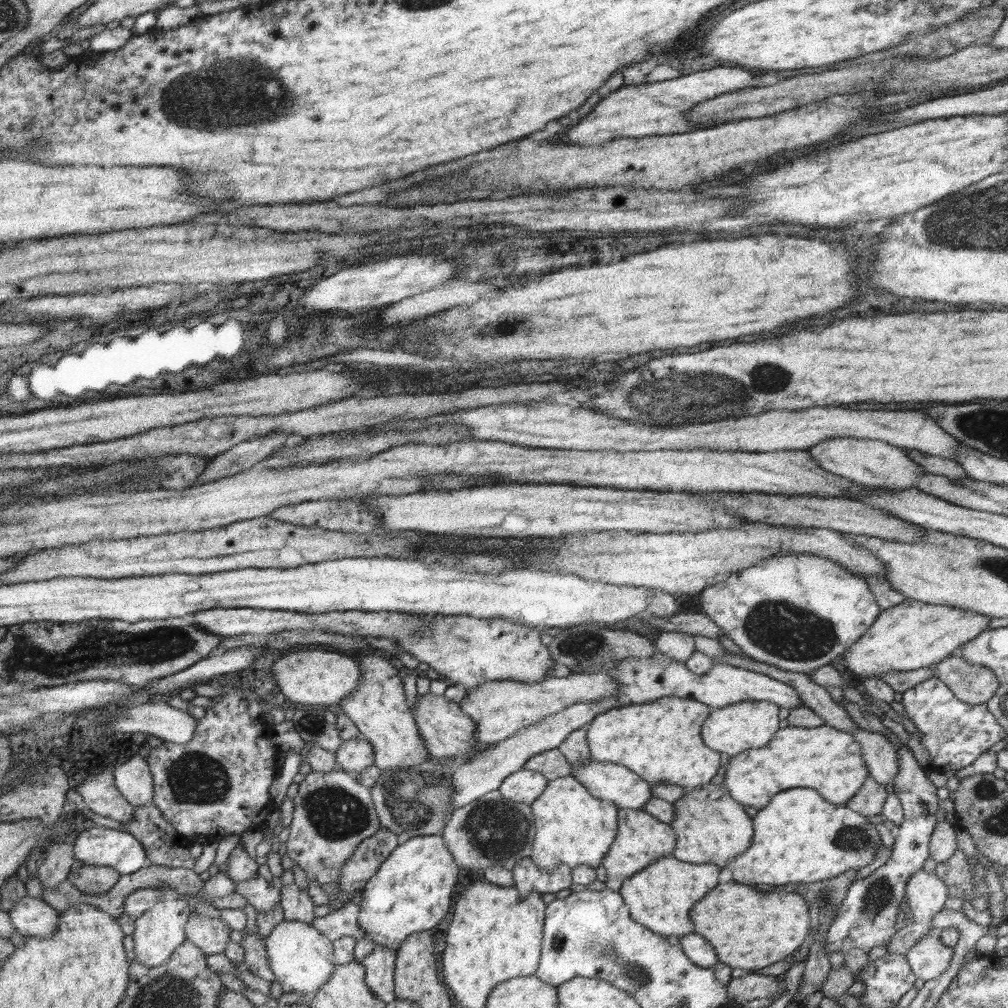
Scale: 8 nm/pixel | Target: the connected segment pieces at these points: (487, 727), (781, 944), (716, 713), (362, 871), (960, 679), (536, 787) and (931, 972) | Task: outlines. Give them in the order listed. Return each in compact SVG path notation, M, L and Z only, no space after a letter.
M571 673L564 678L546 678L542 682L486 682L467 692L460 708L475 722L476 751L484 751L486 744L504 742L522 727L538 722L546 715L557 713L567 706L615 697L620 685L605 673Z
M727 877L690 907L694 932L714 947L718 960L732 969L752 971L790 956L811 932L808 904L797 893L763 892L750 885L728 883Z
M740 701L722 708L711 709L708 718L701 726L704 744L718 752L728 754L730 758L742 754L744 750L764 748L770 744L778 725L779 706L768 701Z
M380 829L363 838L356 850L341 866L338 888L338 899L348 903L352 901L356 890L361 890L378 870L378 867L388 858L388 855L399 845L400 837L391 830Z
M955 654L942 659L935 666L938 679L962 702L971 705L985 704L1000 688L1000 682L992 670L969 663Z
M522 769L507 776L499 791L504 798L531 805L548 784L547 778L534 770Z
M935 933L920 939L905 957L917 978L927 981L940 976L956 953L957 949L947 947Z

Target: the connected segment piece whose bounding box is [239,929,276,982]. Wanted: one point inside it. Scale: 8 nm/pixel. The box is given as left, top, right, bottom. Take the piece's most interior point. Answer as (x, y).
(255, 957)

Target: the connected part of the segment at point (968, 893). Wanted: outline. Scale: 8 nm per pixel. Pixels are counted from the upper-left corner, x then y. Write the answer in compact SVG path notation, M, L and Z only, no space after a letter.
M956 849L947 861L937 863L934 873L946 884L949 897L965 901L978 897L971 881L973 875L968 856L962 850Z

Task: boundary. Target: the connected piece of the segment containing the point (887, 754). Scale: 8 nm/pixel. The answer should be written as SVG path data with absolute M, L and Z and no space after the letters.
M856 729L850 733L854 741L860 743L862 759L867 764L870 776L883 785L893 783L899 771L896 746L880 733L864 729Z

